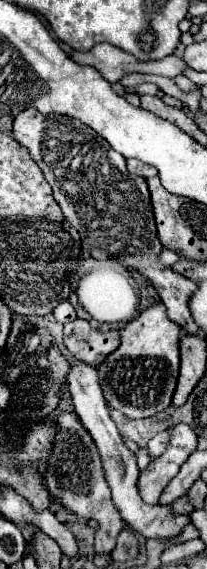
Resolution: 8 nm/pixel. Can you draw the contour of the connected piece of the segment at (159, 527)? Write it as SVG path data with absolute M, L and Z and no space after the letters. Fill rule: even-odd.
M74 359L74 361L70 361L70 371L66 375L66 381L68 381L68 391L70 391L70 397L72 397L72 403L74 403L74 411L100 449L104 471L106 471L106 481L108 481L108 487L112 491L112 501L114 501L116 509L120 511L124 523L130 525L140 535L144 535L146 539L176 537L190 523L190 517L188 515L176 515L168 505L146 505L140 499L138 485L136 485L138 475L140 475L140 469L136 465L136 455L124 445L122 435L120 435L118 427L114 425L114 421L108 413L108 405L102 397L100 385L98 385L96 369L88 367L80 359Z

